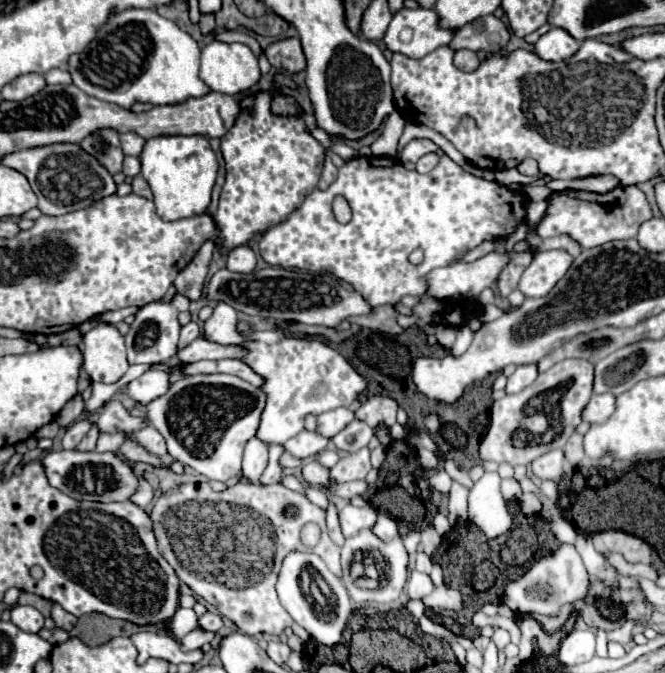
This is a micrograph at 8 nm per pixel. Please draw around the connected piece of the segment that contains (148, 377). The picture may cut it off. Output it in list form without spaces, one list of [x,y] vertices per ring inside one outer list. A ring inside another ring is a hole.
[[[151,369],[127,385],[127,395],[137,403],[147,405],[153,399],[165,395],[167,389],[169,389],[169,373]]]

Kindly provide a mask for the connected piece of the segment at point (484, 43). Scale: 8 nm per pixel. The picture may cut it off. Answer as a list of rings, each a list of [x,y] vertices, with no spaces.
[[[485,15],[467,23],[465,27],[453,33],[449,47],[453,51],[469,49],[469,51],[485,51],[485,53],[499,53],[509,43],[509,31],[501,19],[495,15]]]

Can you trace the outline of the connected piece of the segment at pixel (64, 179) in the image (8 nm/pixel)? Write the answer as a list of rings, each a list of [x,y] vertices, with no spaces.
[[[57,143],[57,145],[35,147],[35,149],[23,149],[7,155],[1,163],[5,167],[11,167],[23,173],[29,179],[39,199],[37,207],[43,215],[65,215],[65,213],[71,213],[73,209],[75,211],[85,209],[91,203],[103,197],[109,197],[117,191],[113,175],[107,171],[107,167],[101,167],[101,163],[93,159],[93,155],[85,153],[79,145],[73,145],[73,143]]]

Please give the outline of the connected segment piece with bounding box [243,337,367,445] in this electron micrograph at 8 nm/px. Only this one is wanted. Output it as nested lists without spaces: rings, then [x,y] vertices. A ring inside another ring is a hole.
[[[285,337],[277,345],[249,341],[243,343],[243,347],[249,349],[243,361],[265,377],[263,391],[267,393],[267,405],[261,415],[257,439],[267,445],[283,445],[303,431],[305,415],[321,415],[337,407],[349,407],[367,389],[367,379],[359,375],[341,353],[321,341]]]

